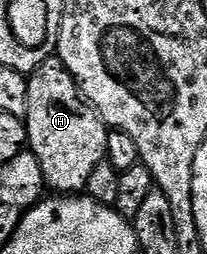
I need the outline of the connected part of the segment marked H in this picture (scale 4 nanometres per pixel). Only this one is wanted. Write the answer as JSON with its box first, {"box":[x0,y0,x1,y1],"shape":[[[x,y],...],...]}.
{"box":[27,56,109,196],"shape":[[[58,56],[46,58],[27,78],[27,146],[41,164],[44,183],[63,196],[86,191],[89,176],[107,156],[109,127],[84,98],[75,78]]]}

